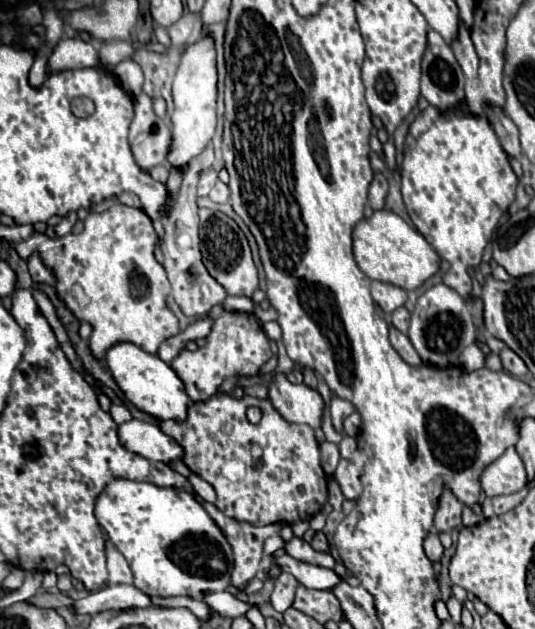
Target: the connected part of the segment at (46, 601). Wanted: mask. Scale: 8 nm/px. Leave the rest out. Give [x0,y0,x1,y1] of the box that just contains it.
[27,590,73,608]

